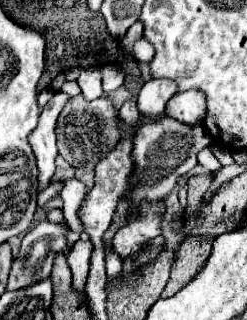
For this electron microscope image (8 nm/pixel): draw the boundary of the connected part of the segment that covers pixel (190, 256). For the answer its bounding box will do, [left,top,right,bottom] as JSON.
[161,236,213,298]

